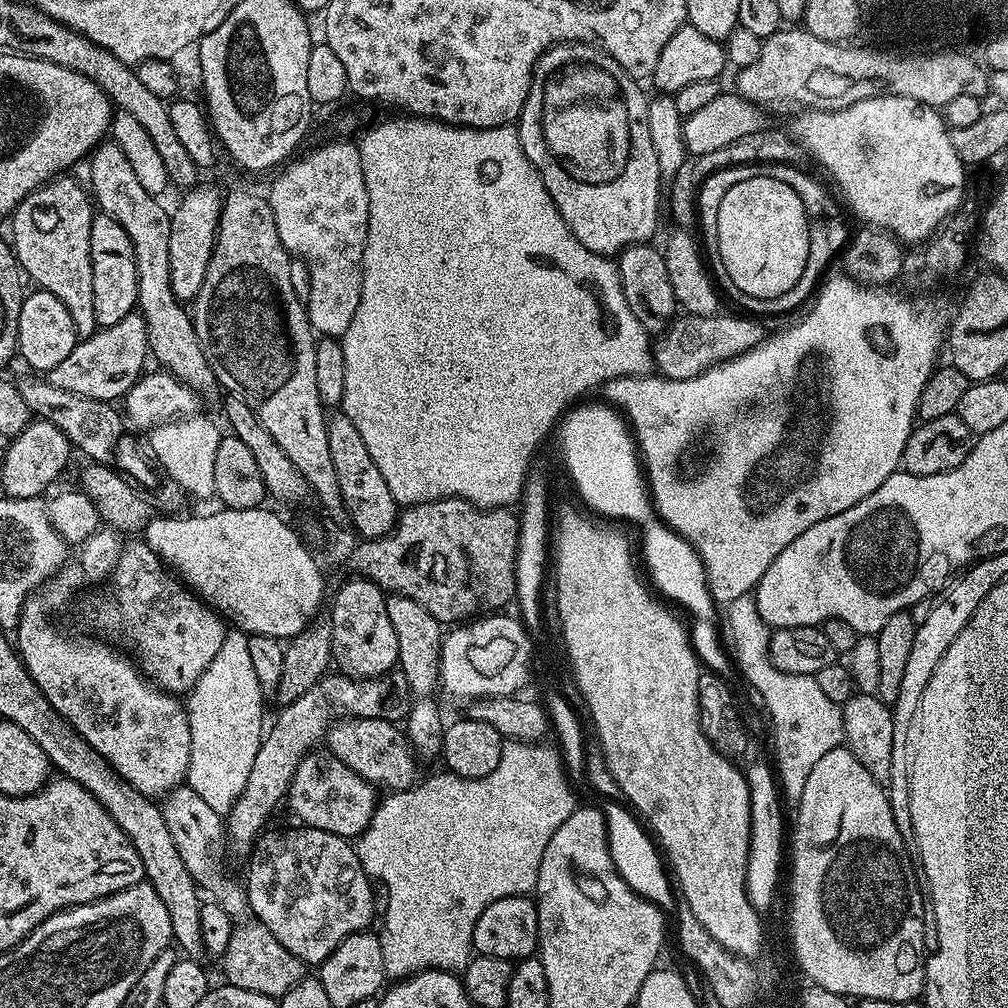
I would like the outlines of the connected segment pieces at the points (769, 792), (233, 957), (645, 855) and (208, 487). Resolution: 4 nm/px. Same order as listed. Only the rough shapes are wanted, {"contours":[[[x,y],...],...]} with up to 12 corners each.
{"contours":[[[745,767],[747,898],[760,915],[780,878],[786,824],[773,767]],[[255,918],[233,927],[223,979],[277,998],[306,975]],[[623,803],[602,806],[616,872],[666,914],[677,909],[655,841]],[[201,414],[151,429],[155,463],[189,497],[215,497],[221,429]]]}

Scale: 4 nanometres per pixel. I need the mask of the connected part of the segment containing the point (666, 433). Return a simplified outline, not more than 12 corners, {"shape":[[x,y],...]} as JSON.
{"shape":[[847,275],[689,380],[619,376],[717,605],[901,467],[946,340]]}

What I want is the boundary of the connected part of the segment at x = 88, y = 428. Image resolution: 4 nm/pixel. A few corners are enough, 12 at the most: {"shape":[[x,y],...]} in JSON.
{"shape":[[34,374],[14,383],[29,413],[77,453],[111,465],[121,409]]}

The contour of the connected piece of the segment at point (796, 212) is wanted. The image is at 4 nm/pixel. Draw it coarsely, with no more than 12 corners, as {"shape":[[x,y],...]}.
{"shape":[[771,178],[722,197],[722,272],[753,298],[794,289],[810,216]]}

